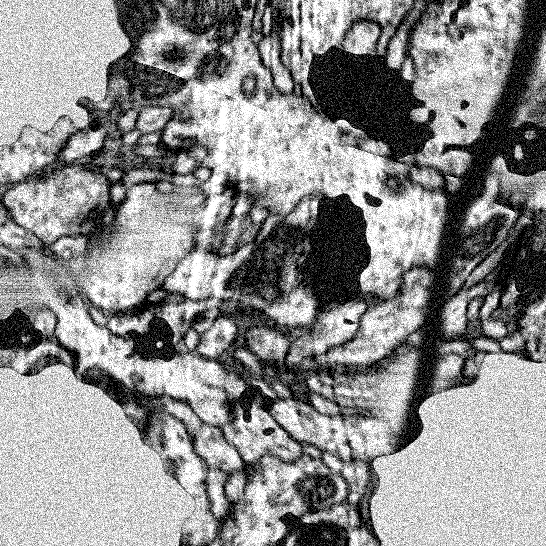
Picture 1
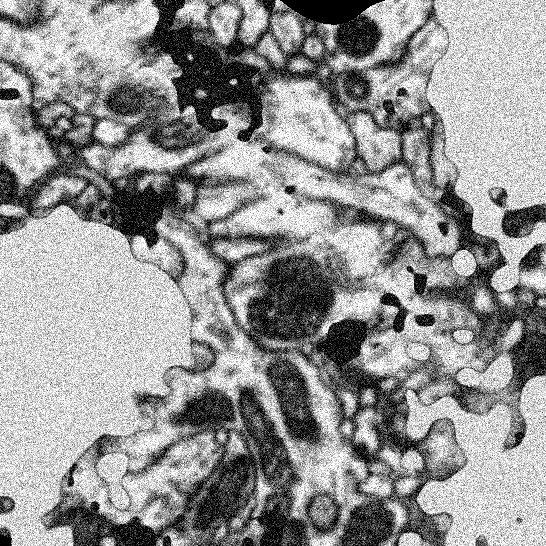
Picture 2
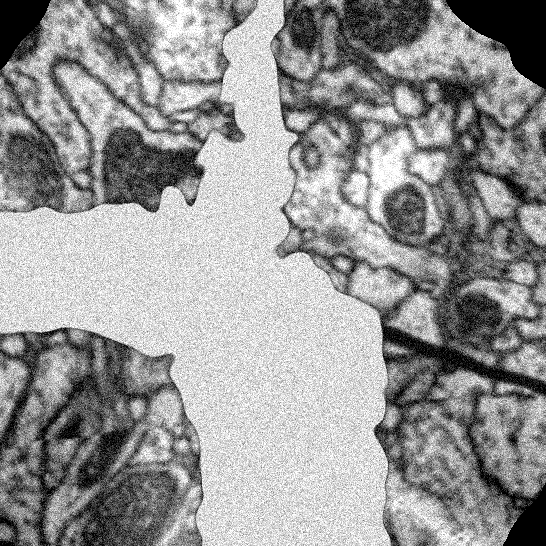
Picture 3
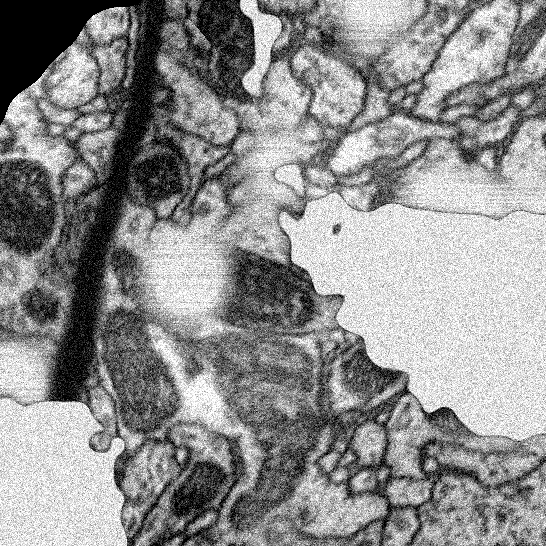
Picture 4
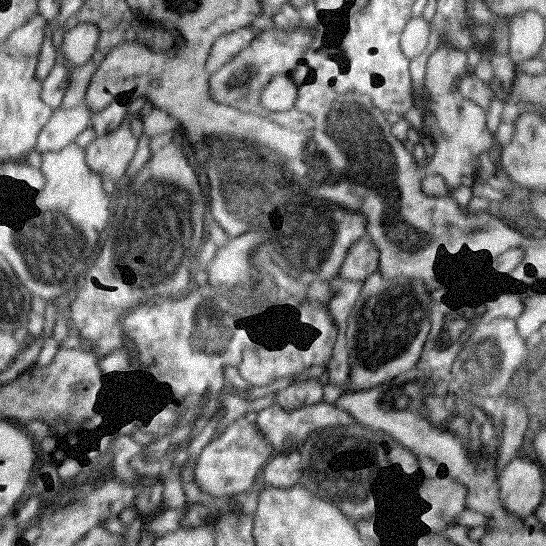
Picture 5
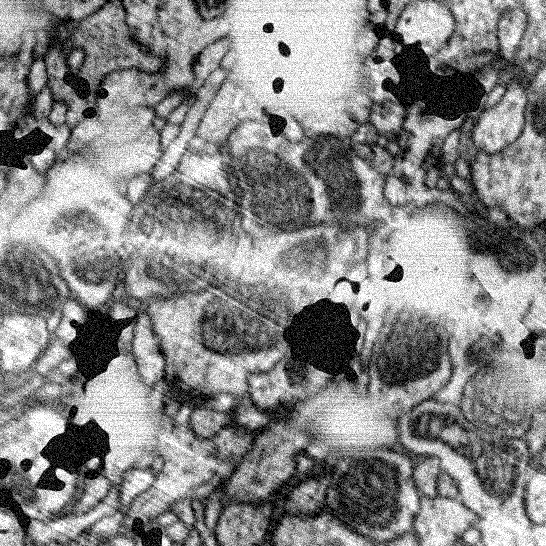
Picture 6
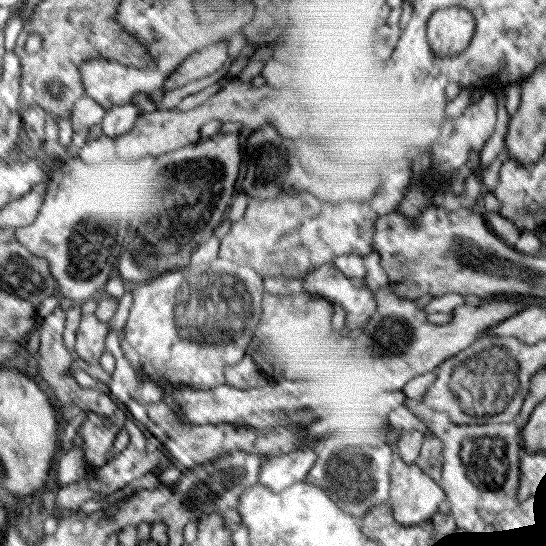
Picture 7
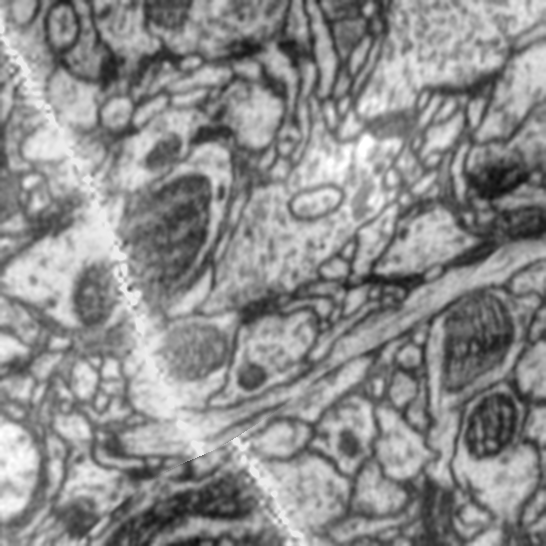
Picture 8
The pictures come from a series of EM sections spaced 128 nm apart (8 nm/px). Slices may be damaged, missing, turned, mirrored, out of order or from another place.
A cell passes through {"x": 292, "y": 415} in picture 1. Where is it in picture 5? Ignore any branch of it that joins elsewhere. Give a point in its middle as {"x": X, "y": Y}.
{"x": 284, "y": 429}

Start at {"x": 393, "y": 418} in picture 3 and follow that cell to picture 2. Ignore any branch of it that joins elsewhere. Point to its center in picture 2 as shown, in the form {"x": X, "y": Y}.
{"x": 392, "y": 194}

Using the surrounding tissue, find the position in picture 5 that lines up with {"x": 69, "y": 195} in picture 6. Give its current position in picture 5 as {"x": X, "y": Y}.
{"x": 48, "y": 196}

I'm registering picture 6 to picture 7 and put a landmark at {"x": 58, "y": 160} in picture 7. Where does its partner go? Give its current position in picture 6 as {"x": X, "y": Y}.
{"x": 56, "y": 163}

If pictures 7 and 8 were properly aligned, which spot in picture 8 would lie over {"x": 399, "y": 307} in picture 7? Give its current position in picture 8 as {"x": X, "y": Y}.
{"x": 366, "y": 297}

